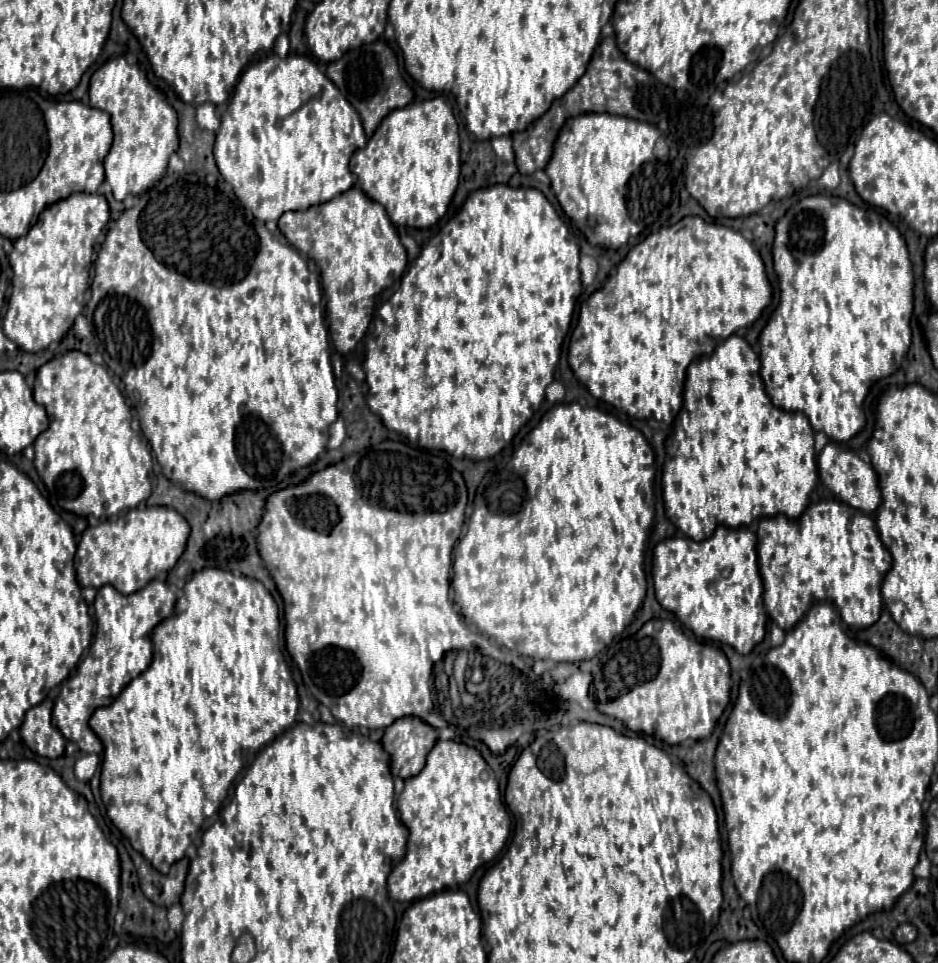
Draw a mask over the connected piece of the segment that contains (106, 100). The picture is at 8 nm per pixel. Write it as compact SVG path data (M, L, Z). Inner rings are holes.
M123 56L107 60L93 72L89 84L89 102L111 116L115 136L103 166L105 180L111 184L113 196L123 200L127 194L143 194L163 176L169 156L179 148L175 108L147 80L145 72L137 64L129 64Z

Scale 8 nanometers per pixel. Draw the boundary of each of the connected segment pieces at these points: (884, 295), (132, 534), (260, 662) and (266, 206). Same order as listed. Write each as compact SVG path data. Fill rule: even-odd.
M813 194L813 196L801 198L795 204L795 208L791 206L783 214L783 218L777 220L775 240L773 240L773 268L775 268L775 274L779 280L779 304L759 334L759 348L761 348L759 374L763 378L767 396L771 398L771 402L775 406L779 406L787 412L803 412L809 418L813 430L825 432L835 442L847 442L865 426L863 400L869 394L869 386L875 380L881 380L881 378L887 378L889 374L893 374L901 366L901 360L905 358L909 344L911 344L909 320L911 320L911 312L913 312L913 270L911 270L905 240L899 234L899 230L885 216L877 214L875 210L863 210L863 208L857 210L855 204L851 204L839 196Z
M169 506L131 508L117 518L101 520L83 532L75 554L77 582L81 586L115 586L121 594L133 594L147 586L159 572L169 572L185 550L187 520Z
M207 568L193 572L193 576L183 586L183 596L175 602L175 610L169 618L159 622L151 634L153 642L153 660L149 668L133 678L115 698L111 706L103 706L95 710L95 714L89 720L89 726L95 730L99 740L103 742L103 764L101 764L101 800L107 806L107 816L115 824L115 828L121 830L121 834L131 842L131 846L137 850L139 840L139 852L153 864L155 870L161 874L167 874L171 864L181 860L185 856L187 846L197 838L201 832L205 820L217 812L219 804L225 800L229 786L237 780L237 776L243 772L247 764L253 762L255 754L273 738L283 734L289 726L295 724L295 714L299 710L299 698L297 690L289 672L289 666L283 660L283 654L279 650L279 608L265 590L265 586L259 580L247 578L247 576L235 576L227 570L219 568Z
M267 54L251 62L239 76L227 110L221 116L213 154L221 176L233 186L241 204L247 206L257 220L267 222L277 220L287 210L305 210L349 190L355 184L349 158L365 144L367 136L359 114L313 60L297 54L289 54L287 58Z

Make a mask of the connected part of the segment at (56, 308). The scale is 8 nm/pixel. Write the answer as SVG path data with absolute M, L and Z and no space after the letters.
M77 192L47 206L43 214L39 214L39 220L31 226L31 230L13 242L13 252L9 254L9 262L13 268L13 280L11 280L13 290L9 296L7 312L3 316L3 332L19 348L27 352L45 350L51 344L51 340L59 342L73 326L73 320L83 310L83 294L89 284L87 266L91 264L93 246L97 236L107 226L107 222L109 222L109 206L105 196Z

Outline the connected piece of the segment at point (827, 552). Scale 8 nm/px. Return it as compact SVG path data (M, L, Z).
M821 500L809 504L805 512L793 520L783 514L763 518L757 526L757 564L763 578L765 610L779 628L791 630L815 602L825 600L841 612L841 618L847 626L857 630L871 626L879 618L881 584L883 576L891 568L891 554L887 552L883 542L879 542L875 520L869 514L837 500Z

